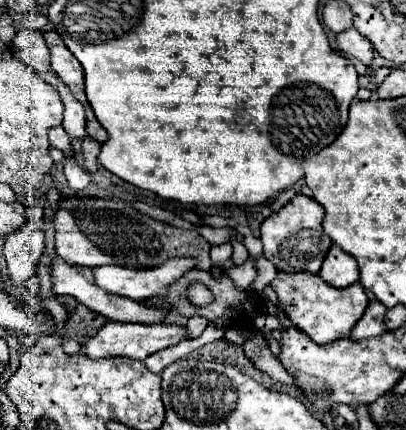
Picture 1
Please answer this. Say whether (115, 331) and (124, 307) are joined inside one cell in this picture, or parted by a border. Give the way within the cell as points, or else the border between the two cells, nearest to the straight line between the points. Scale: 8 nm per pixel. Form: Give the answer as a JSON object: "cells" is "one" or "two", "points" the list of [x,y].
{"cells":"two","points":[[109,321],[142,324],[159,324],[160,322],[165,322]]}

